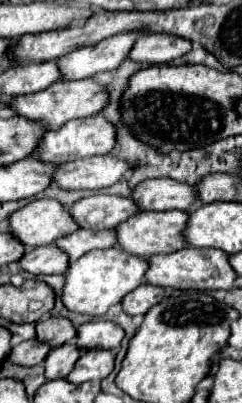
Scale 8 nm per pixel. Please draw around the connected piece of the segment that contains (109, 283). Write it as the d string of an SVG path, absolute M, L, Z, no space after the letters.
M93 249L79 257L77 261L69 263L69 269L65 273L65 285L63 285L63 305L73 313L83 315L103 315L111 305L121 303L121 299L137 289L145 279L147 261L141 257L133 257L131 253L121 253L121 249Z

